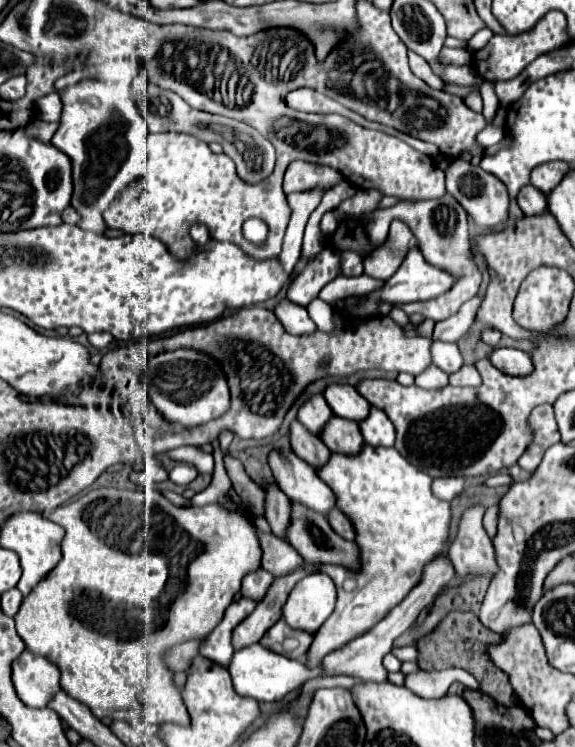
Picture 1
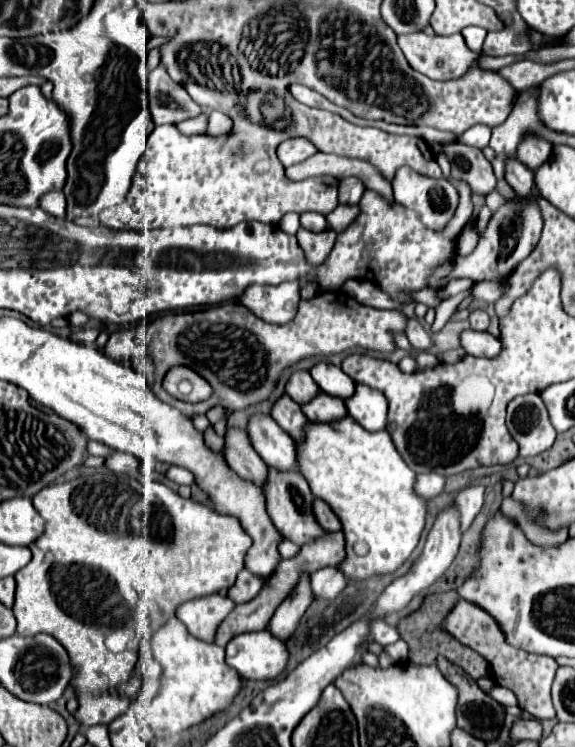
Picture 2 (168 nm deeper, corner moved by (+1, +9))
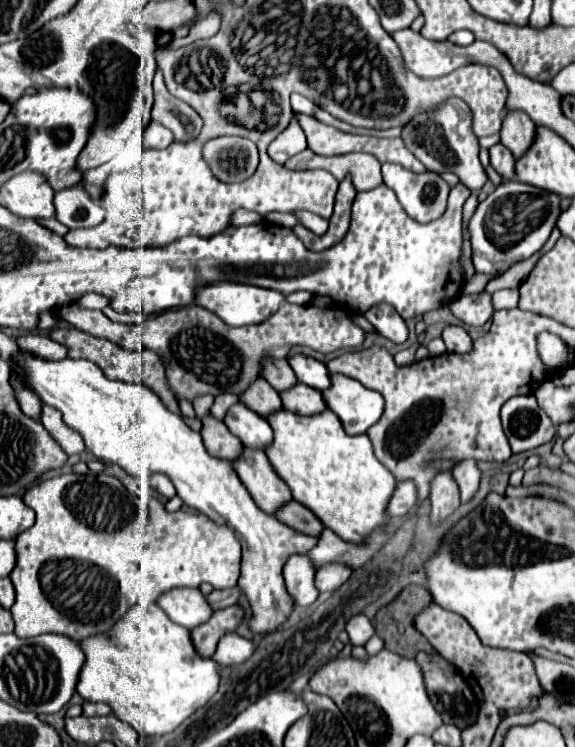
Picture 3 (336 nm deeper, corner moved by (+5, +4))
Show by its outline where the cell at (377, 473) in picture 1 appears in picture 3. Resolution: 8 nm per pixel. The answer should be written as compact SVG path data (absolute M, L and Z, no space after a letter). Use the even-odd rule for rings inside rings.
M280 410L280 412L268 414L266 420L274 430L274 440L268 444L268 450L264 452L274 472L288 484L292 492L292 500L312 510L326 528L330 528L334 534L338 534L346 542L362 542L370 534L370 530L392 520L386 516L386 504L388 504L388 498L392 496L392 490L396 488L396 480L376 460L372 452L372 444L366 434L348 436L338 416L332 414L330 410L324 410L316 416L296 416L294 412Z

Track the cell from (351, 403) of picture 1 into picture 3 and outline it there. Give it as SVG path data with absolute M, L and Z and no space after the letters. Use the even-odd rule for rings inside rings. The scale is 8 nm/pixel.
M296 354L296 356L288 358L288 364L292 366L298 382L308 384L308 386L312 386L312 388L316 388L320 392L330 386L328 368L322 362L314 360L310 356L304 356L304 354Z

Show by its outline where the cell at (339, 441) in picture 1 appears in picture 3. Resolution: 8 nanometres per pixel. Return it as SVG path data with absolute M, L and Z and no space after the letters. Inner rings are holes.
M302 382L292 386L290 390L280 392L280 400L282 400L284 410L290 410L290 412L302 414L302 416L320 414L320 412L326 410L322 394L316 388L304 386Z

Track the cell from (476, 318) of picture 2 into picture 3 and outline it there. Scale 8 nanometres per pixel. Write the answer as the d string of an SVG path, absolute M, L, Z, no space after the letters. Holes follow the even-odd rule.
M488 292L458 296L448 304L448 308L468 326L484 326L494 314L492 296Z

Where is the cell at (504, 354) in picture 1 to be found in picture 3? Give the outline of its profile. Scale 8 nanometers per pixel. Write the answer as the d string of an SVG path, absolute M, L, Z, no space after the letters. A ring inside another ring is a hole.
M446 326L442 330L442 340L448 348L448 352L458 352L464 354L472 348L472 338L468 336L468 332L460 326Z

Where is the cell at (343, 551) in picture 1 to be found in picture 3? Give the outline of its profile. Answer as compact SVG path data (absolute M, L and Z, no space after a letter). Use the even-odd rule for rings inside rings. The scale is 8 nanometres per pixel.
M244 446L240 458L236 458L232 466L240 476L242 484L248 488L254 502L264 512L274 514L282 504L292 500L290 488L284 486L284 480L280 480L280 476L276 476L266 454L260 448Z

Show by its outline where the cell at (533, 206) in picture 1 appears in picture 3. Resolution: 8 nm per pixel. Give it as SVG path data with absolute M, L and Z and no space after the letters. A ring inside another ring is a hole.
M494 144L492 148L490 148L490 164L494 166L494 170L498 172L498 174L502 174L504 178L508 178L508 180L512 180L514 178L514 156L512 156L512 152L506 148L506 146L502 146L502 144Z

